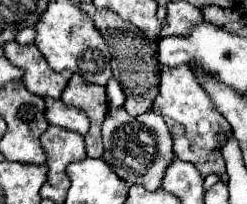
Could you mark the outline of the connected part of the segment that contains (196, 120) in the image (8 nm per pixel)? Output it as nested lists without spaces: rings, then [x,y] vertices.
[[[188,65],[178,67],[162,67],[160,71],[160,85],[158,95],[152,103],[152,111],[162,115],[162,119],[168,125],[168,131],[174,139],[174,153],[178,159],[192,163],[202,177],[216,173],[220,181],[228,181],[226,175],[226,163],[222,157],[222,143],[228,137],[230,125],[226,119],[212,107],[210,97],[206,97],[206,91],[200,87],[200,83],[194,79]]]

